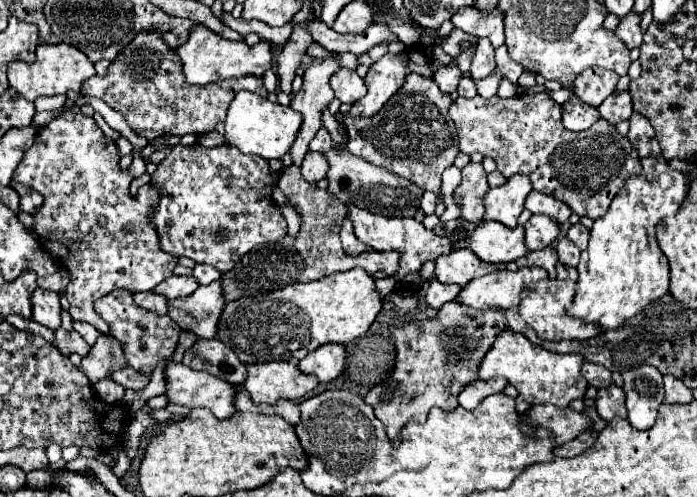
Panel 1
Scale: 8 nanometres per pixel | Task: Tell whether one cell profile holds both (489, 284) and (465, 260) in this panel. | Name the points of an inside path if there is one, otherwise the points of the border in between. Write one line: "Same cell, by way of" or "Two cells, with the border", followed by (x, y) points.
Two cells, with the border (463, 288), (472, 279), (477, 279), (488, 273), (495, 273), (505, 268)

